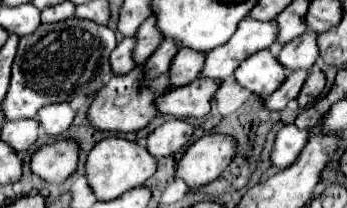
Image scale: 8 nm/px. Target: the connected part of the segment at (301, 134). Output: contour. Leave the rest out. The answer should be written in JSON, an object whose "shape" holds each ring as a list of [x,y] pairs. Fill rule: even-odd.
{"shape":[[[287,124],[283,126],[273,142],[273,150],[271,150],[271,166],[275,170],[285,170],[289,168],[301,154],[301,150],[305,148],[309,140],[309,130],[299,130],[295,124]]]}

